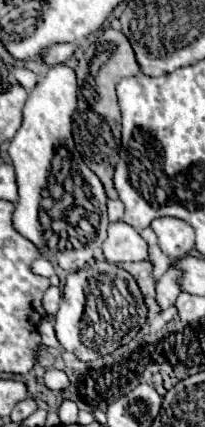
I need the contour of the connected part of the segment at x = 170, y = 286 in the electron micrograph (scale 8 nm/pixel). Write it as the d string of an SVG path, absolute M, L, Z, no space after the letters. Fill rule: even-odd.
M171 266L171 268L165 272L165 276L159 280L159 284L157 284L157 294L155 294L155 302L157 302L157 306L159 306L161 310L169 308L169 306L175 302L175 298L179 296L179 292L181 292L181 288L179 288L179 284L177 284L179 276L181 276L181 274Z

